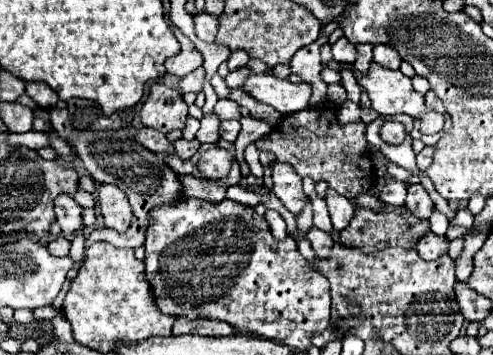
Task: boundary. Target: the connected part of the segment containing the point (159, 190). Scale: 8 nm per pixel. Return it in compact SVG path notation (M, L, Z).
M52 108L52 110L48 110L48 114L50 114L52 126L58 132L58 136L68 140L76 148L78 158L84 162L90 176L96 182L98 182L98 176L102 176L104 184L116 184L128 196L128 200L132 200L134 222L130 224L130 230L126 234L118 234L118 232L108 230L108 228L92 230L88 240L86 240L86 246L90 246L94 242L100 242L100 240L108 242L108 244L114 244L116 248L138 248L138 246L142 246L144 240L146 240L148 224L150 224L150 210L154 210L156 206L164 206L164 204L178 204L182 200L180 178L166 164L166 156L146 150L134 138L128 138L128 136L120 138L120 134L112 132L112 130L84 130L84 132L78 132L68 122L68 110Z

